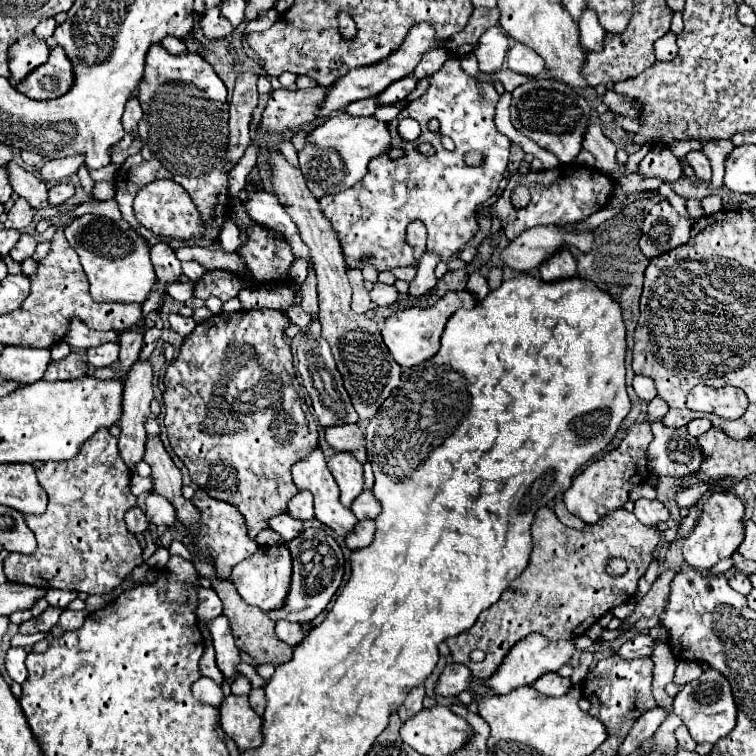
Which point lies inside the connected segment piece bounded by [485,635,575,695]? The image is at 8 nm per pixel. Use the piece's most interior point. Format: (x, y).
(531, 657)

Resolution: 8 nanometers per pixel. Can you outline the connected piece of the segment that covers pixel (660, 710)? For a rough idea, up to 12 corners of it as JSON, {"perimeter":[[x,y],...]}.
{"perimeter":[[653,707],[635,721],[619,753],[637,751],[657,731],[669,711]]}

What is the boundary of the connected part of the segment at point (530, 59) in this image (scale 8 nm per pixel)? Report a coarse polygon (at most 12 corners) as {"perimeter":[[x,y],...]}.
{"perimeter":[[515,43],[507,67],[537,77],[545,61],[529,47]]}

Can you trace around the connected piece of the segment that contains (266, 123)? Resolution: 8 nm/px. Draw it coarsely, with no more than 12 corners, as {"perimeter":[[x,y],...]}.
{"perimeter":[[325,87],[273,91],[261,133],[289,135],[317,119]]}

